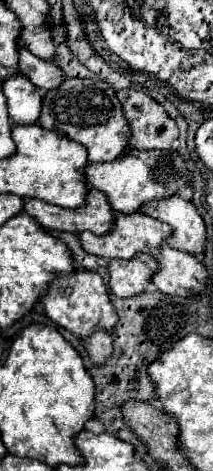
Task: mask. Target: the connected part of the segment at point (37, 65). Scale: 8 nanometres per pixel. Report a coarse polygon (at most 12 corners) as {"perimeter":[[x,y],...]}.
{"perimeter":[[19,50],[19,70],[37,88],[53,90],[63,82],[55,62]]}

